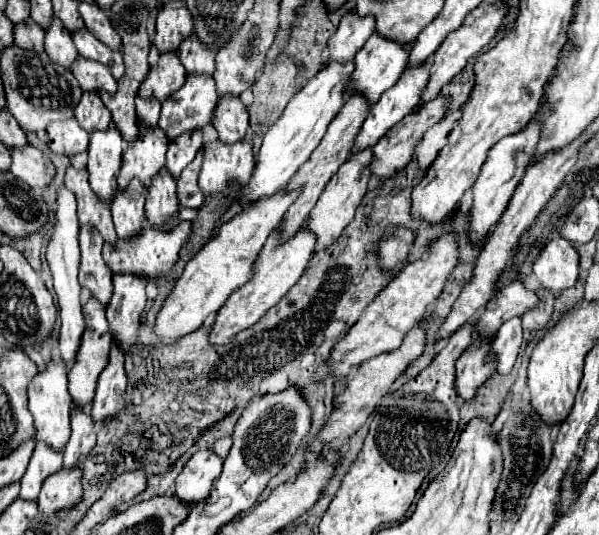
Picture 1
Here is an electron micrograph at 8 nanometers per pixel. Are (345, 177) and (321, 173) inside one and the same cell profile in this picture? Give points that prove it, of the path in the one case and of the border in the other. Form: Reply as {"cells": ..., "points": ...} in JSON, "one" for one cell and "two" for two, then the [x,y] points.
{"cells":"two","points":[[311,212],[317,204],[321,193],[333,178],[333,175],[349,159],[350,155]]}

